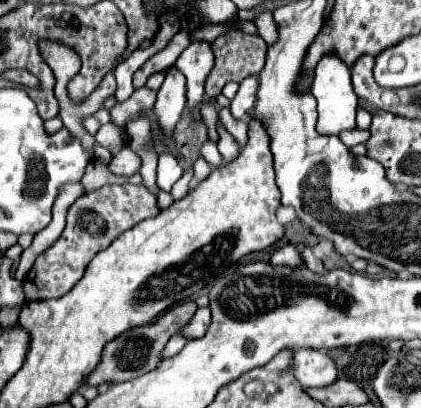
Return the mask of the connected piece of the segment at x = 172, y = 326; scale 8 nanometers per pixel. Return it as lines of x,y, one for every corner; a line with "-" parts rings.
187,301
187,303
179,303
171,309
167,309
165,313
161,313
161,317
157,317
157,321
137,327
135,331
127,331
123,335
119,335
117,339
113,339
111,343
107,343
105,351
103,351
103,359
97,365
97,369
87,377
87,385
101,385
105,381
127,381
127,379
135,379
147,371
153,371
161,359
159,353
165,347
165,343
169,341
171,335
177,333
179,327
183,327
191,315
197,311
197,303

